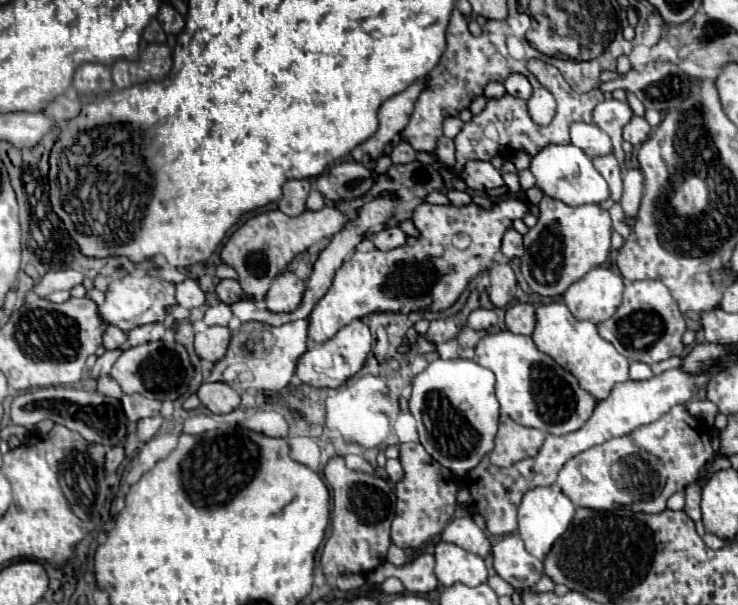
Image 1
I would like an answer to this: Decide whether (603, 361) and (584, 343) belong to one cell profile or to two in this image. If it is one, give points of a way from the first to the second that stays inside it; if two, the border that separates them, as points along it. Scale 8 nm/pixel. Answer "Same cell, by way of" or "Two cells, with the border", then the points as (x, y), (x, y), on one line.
Same cell, by way of (592, 358)

